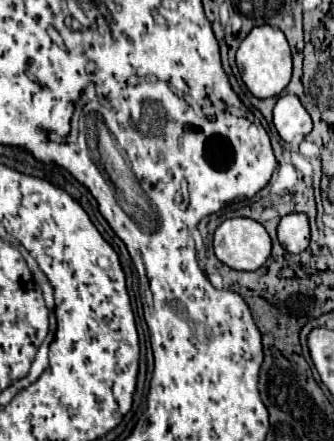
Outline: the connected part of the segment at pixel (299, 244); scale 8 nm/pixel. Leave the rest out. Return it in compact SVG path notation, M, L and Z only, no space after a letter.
M287 214L281 218L279 228L277 228L277 236L281 246L291 252L303 252L309 246L309 222L305 214Z

